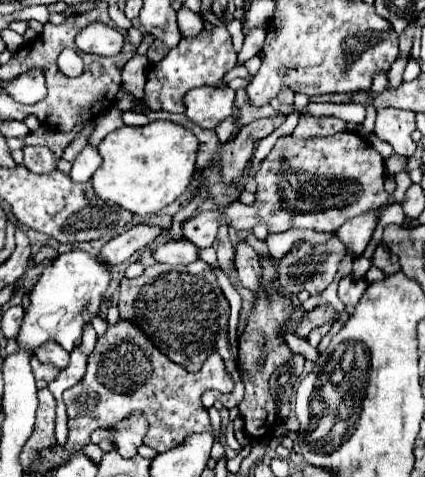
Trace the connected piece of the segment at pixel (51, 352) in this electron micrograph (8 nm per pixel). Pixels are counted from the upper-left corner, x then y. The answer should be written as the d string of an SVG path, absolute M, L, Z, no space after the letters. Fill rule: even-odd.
M46 342L46 346L38 346L38 350L34 350L36 358L40 362L50 362L50 364L56 364L60 370L64 370L68 366L68 352L58 346L58 342Z

